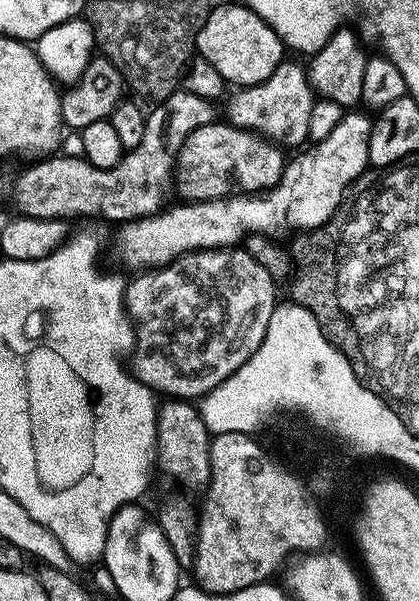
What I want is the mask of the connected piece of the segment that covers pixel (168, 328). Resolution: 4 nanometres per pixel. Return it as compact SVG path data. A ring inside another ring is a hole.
M217 248L215 250L191 250L188 254L182 254L173 261L157 268L147 269L139 278L130 278L126 284L126 312L134 324L134 349L132 359L133 373L141 382L149 386L151 390L162 396L169 396L174 400L198 400L203 394L209 392L212 388L219 386L240 364L244 364L260 348L264 336L268 332L268 320L272 320L272 312L276 305L274 299L274 278L271 271L264 264L260 264L244 248Z

